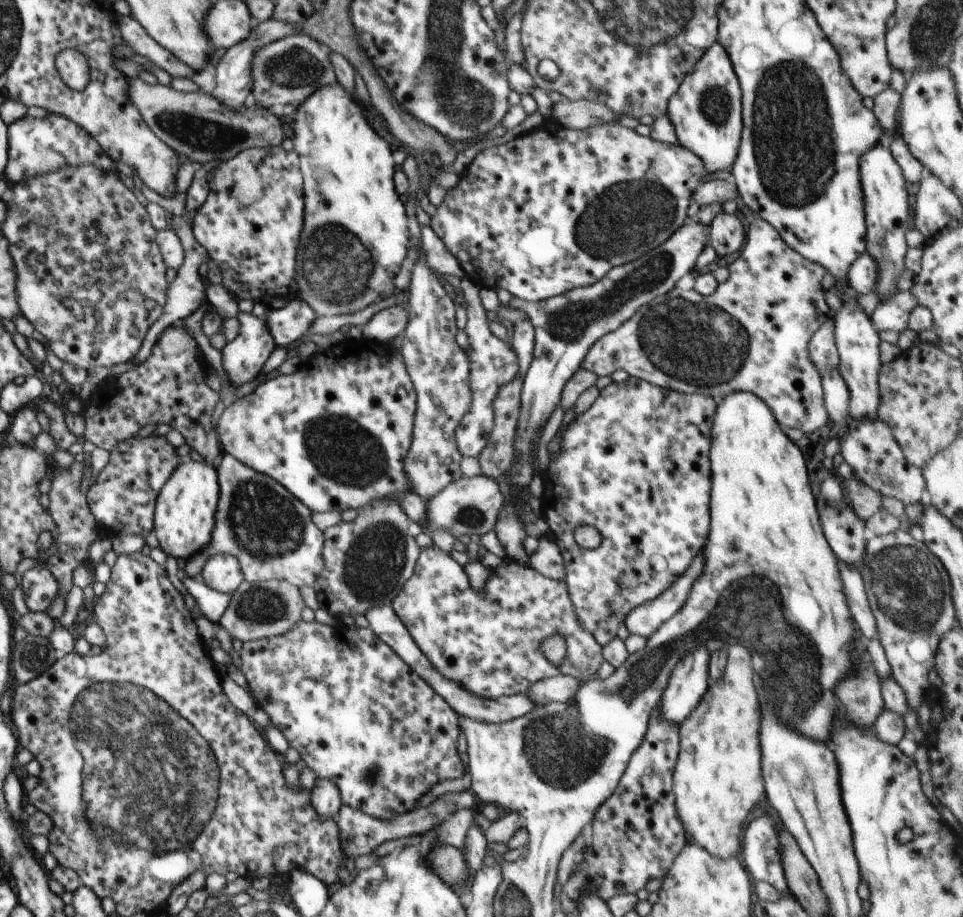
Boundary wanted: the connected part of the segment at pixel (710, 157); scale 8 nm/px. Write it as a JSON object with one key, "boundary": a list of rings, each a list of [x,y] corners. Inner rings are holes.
{"boundary":[[[718,41],[708,47],[702,58],[697,60],[697,63],[693,66],[693,70],[685,74],[676,94],[670,97],[667,106],[667,117],[675,128],[678,142],[700,158],[706,174],[719,170],[730,170],[730,166],[736,160],[743,131],[742,97],[741,86],[729,54]]]}

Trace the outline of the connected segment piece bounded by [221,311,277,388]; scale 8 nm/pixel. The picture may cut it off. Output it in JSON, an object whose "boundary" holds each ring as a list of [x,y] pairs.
{"boundary":[[[242,311],[236,317],[240,332],[221,350],[222,366],[234,388],[256,381],[277,346],[265,321]]]}

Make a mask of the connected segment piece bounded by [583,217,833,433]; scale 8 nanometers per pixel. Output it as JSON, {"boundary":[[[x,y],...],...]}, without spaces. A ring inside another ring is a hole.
{"boundary":[[[755,217],[754,221],[746,228],[746,242],[741,248],[740,256],[732,262],[729,268],[729,278],[718,285],[718,288],[710,296],[702,296],[694,289],[683,290],[674,287],[664,296],[658,296],[642,306],[636,311],[632,318],[629,318],[620,328],[611,333],[601,336],[588,351],[583,360],[583,367],[590,372],[594,372],[598,376],[611,376],[613,372],[624,371],[630,377],[636,377],[650,384],[678,391],[681,393],[712,396],[718,403],[729,394],[737,392],[747,392],[758,396],[763,400],[772,414],[776,417],[781,428],[786,431],[787,428],[798,428],[802,432],[814,432],[814,430],[828,428],[829,414],[825,407],[823,397],[823,386],[821,383],[821,374],[817,372],[813,365],[812,359],[809,357],[809,342],[812,335],[821,327],[821,323],[828,320],[833,311],[828,307],[824,299],[824,289],[820,289],[820,281],[826,276],[827,270],[820,264],[804,258],[799,252],[791,249],[777,232],[774,226],[770,225],[767,220]]]}

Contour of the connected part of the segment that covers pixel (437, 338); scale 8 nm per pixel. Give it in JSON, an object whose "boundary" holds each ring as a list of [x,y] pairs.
{"boundary":[[[419,249],[416,264],[409,270],[409,318],[403,332],[401,353],[416,391],[417,411],[413,441],[404,459],[404,472],[411,491],[429,501],[463,476],[461,460],[464,456],[457,447],[455,430],[471,408],[473,394],[469,384],[471,374],[467,354],[456,343],[458,327],[452,298],[446,295],[439,275],[428,268],[422,249]]]}

